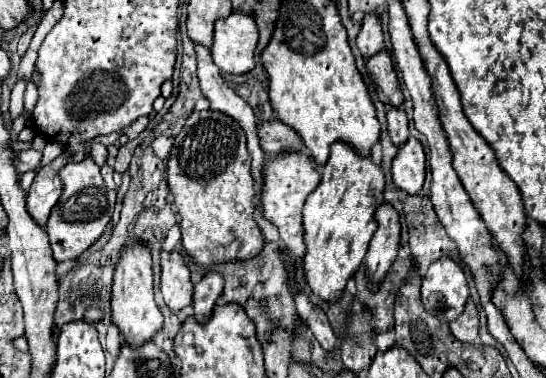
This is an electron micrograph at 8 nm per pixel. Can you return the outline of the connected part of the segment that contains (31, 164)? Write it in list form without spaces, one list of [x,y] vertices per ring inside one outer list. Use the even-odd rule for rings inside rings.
[[[28,149],[28,151],[20,151],[16,153],[16,169],[26,173],[30,169],[38,169],[40,167],[40,161],[42,161],[42,151],[34,151],[34,149]]]

